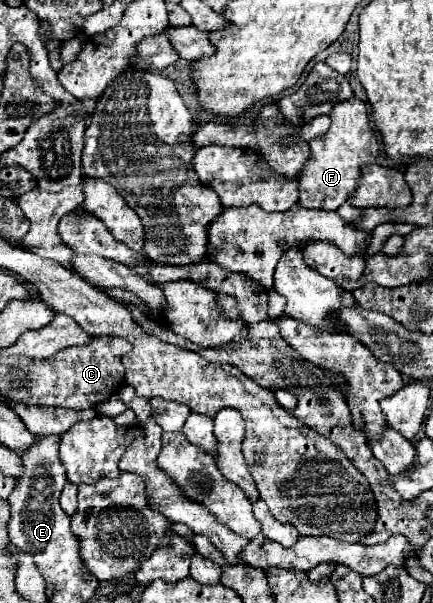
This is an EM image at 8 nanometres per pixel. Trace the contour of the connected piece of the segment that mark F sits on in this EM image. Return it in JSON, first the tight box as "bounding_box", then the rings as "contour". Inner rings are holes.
{"bounding_box":[299,98,379,210],"contour":[[[357,98],[343,100],[333,106],[331,128],[309,142],[309,158],[299,170],[299,204],[305,208],[323,208],[337,210],[343,202],[349,200],[349,194],[355,190],[357,180],[361,178],[363,164],[371,164],[377,158],[379,144],[375,132],[369,124],[367,106]]]}

